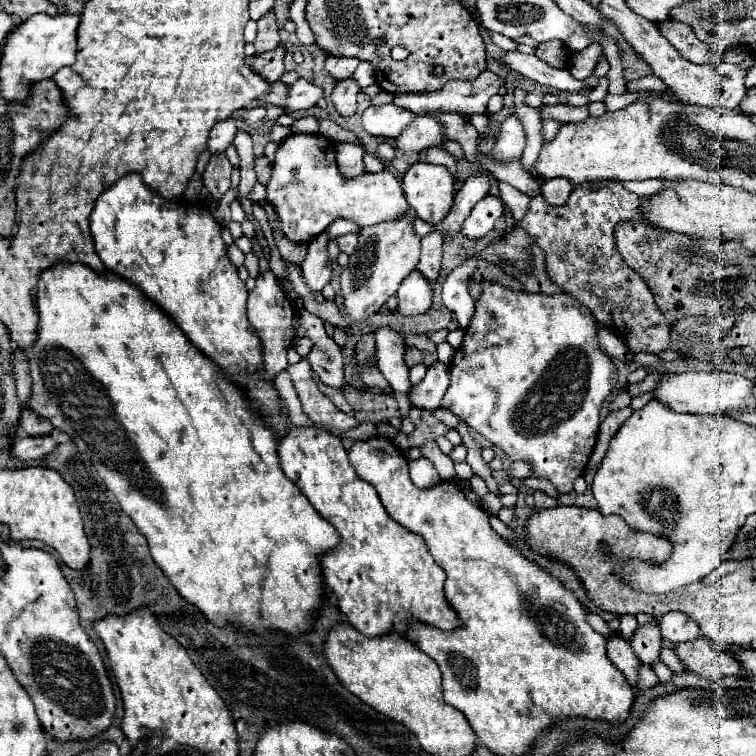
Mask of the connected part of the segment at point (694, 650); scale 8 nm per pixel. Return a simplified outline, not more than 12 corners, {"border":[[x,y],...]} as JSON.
{"border":[[706,637],[676,645],[684,667],[720,681],[740,675],[730,653]]}

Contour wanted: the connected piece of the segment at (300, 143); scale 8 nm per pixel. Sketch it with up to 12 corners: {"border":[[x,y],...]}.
{"border":[[322,135],[280,143],[266,185],[292,243],[408,211],[390,171],[346,179]]}

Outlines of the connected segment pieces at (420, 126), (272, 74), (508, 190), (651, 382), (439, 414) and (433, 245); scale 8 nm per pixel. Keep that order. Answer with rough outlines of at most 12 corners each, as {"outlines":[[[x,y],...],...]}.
{"outlines":[[[418,115],[396,149],[420,153],[444,143],[442,125],[430,115]],[[284,49],[256,55],[250,69],[270,83],[284,73]],[[500,183],[500,197],[512,209],[516,223],[528,211],[530,197],[508,183]],[[648,373],[640,383],[628,385],[630,397],[648,393],[662,373]],[[442,408],[434,411],[435,417],[456,429],[459,419]],[[422,237],[418,271],[430,283],[438,279],[444,237]]]}

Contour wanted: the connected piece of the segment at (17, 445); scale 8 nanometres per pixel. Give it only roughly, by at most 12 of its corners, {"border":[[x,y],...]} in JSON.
{"border":[[18,437],[12,457],[20,461],[40,459],[54,451],[52,437]]}

